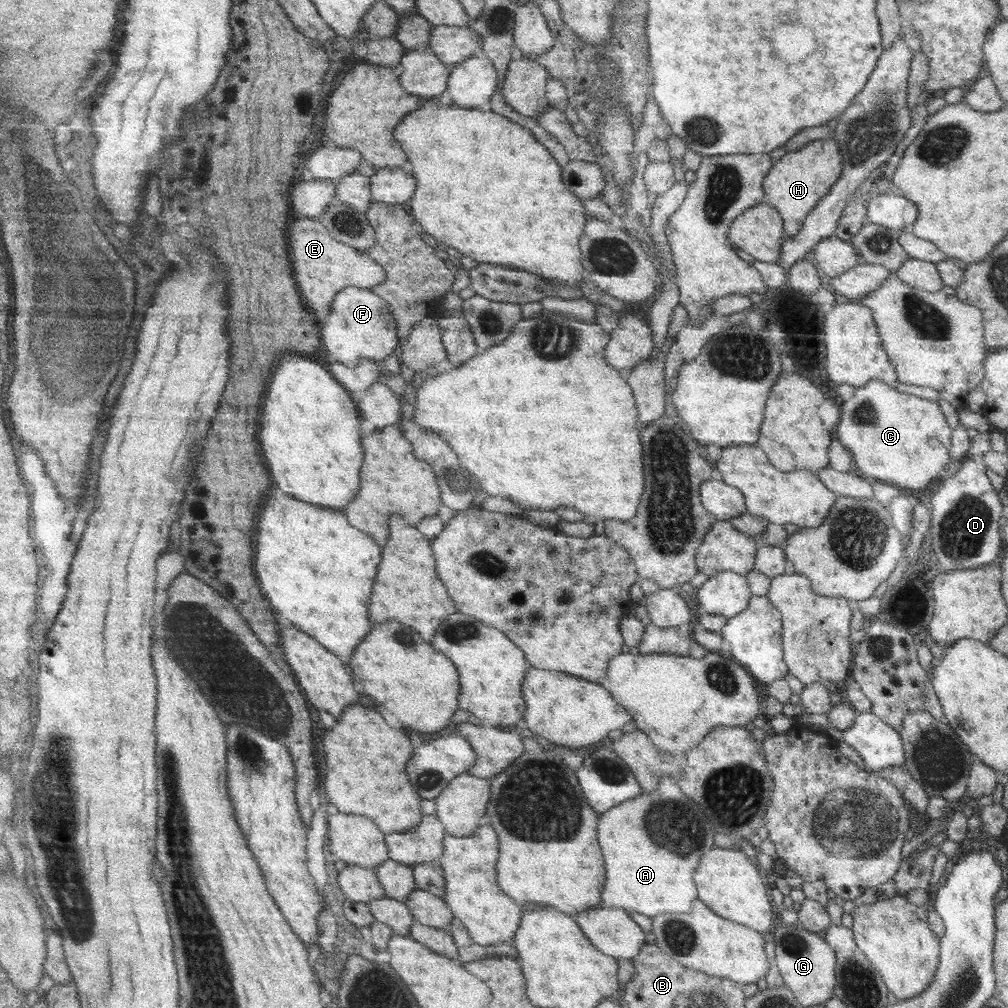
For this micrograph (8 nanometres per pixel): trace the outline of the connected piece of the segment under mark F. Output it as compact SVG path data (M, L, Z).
M349 286L336 297L332 312L322 318L324 330L323 345L330 352L332 359L347 364L352 368L361 365L364 358L383 364L401 346L399 323L391 303L374 290Z

